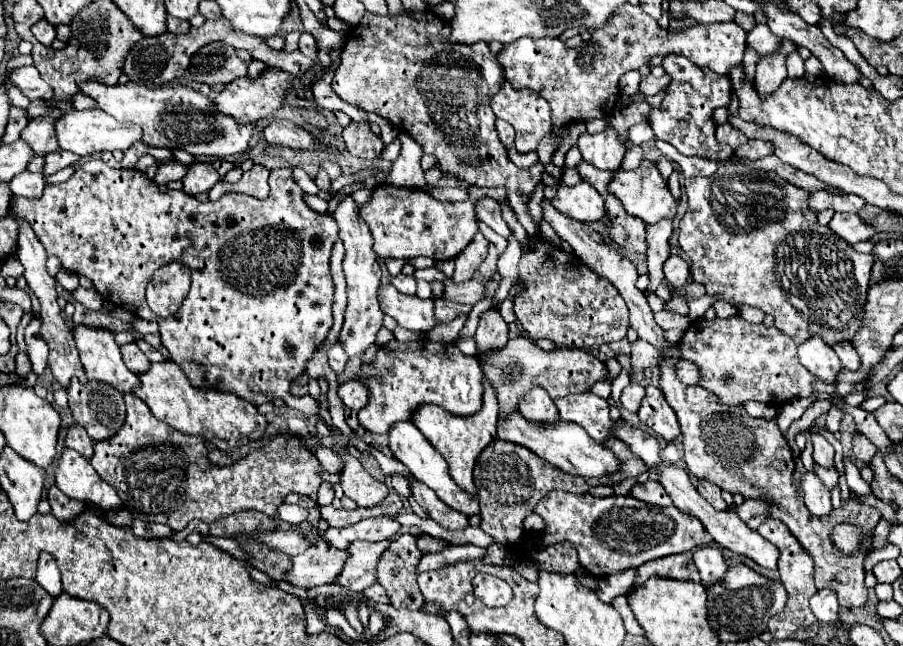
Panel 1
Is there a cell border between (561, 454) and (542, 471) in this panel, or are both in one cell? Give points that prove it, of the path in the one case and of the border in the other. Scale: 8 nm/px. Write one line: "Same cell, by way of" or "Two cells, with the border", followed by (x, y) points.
Two cells, with the border (514, 444), (529, 448), (539, 458), (546, 460), (549, 464), (556, 466), (567, 474), (582, 476), (583, 478), (593, 478)

